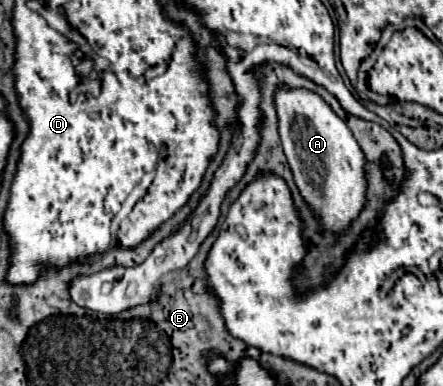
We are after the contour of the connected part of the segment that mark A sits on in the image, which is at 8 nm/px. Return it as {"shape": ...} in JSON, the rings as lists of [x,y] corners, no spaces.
{"shape":[[[279,84],[275,108],[279,138],[301,196],[319,216],[323,230],[343,232],[365,206],[365,156],[361,156],[357,140],[333,108],[307,88]]]}

